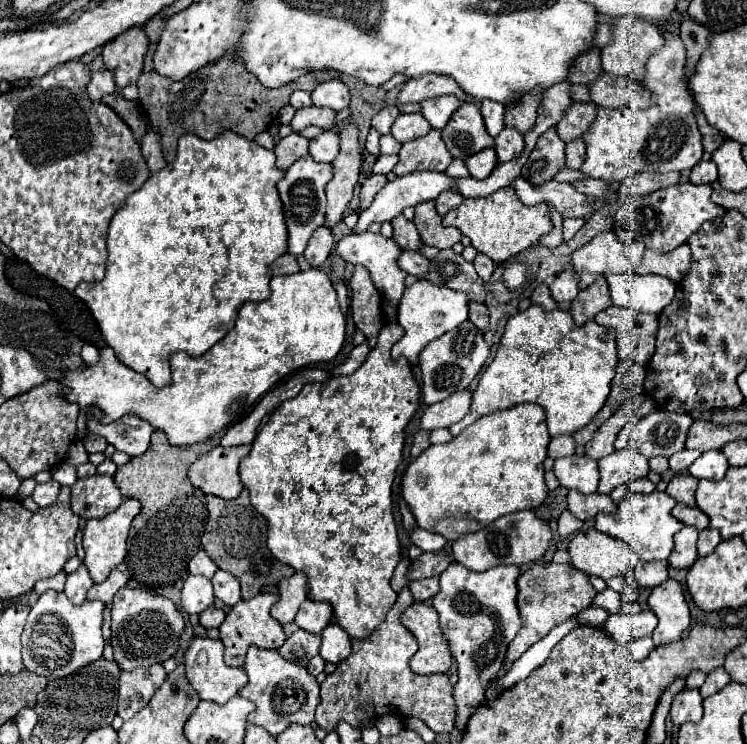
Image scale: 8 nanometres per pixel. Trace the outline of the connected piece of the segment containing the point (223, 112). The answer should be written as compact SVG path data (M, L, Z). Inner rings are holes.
M224 55L220 61L210 65L210 77L186 77L182 81L170 81L152 71L152 67L144 65L144 71L138 79L140 81L136 81L136 85L140 89L140 105L146 111L148 127L160 133L162 153L166 161L172 163L176 157L176 141L184 133L194 133L200 139L210 141L224 131L234 131L236 135L252 141L258 133L268 129L268 125L276 119L276 113L288 105L294 91L316 89L316 85L322 81L332 79L332 71L312 71L280 89L266 89L238 59Z

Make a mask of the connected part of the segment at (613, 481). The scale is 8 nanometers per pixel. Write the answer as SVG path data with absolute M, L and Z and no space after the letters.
M628 447L600 459L598 467L600 467L598 491L604 495L608 495L614 487L622 483L630 483L634 479L646 477L650 471L648 459L642 453L636 453L634 449Z

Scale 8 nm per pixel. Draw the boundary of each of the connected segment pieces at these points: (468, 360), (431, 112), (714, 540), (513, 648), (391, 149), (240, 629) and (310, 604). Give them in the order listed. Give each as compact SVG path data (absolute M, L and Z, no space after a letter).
M464 321L460 329L452 329L452 333L444 333L444 337L438 337L432 341L432 345L424 347L424 353L418 357L420 373L422 373L422 397L428 405L442 401L458 391L464 391L470 387L472 379L480 373L482 365L486 363L490 355L490 347L482 337L482 331L476 329L472 321Z
M442 95L442 97L432 97L428 101L420 101L422 115L428 119L428 123L436 129L444 129L452 113L462 105L460 99L454 95Z
M702 529L700 539L698 539L698 557L710 555L720 541L722 541L722 537L720 537L718 529Z
M540 561L534 563L518 579L518 609L520 609L524 623L522 623L520 633L514 637L512 645L508 645L506 659L514 663L524 651L528 651L536 641L540 641L558 623L590 607L594 597L596 597L596 591L590 585L590 577L578 571L576 567L558 565L558 563L540 563Z
M388 133L388 135L382 135L382 139L380 139L380 149L382 149L384 155L388 155L388 153L398 153L398 151L400 151L400 143L396 143L394 137Z
M258 593L252 599L240 601L240 605L234 605L232 609L228 609L224 623L220 625L220 639L224 643L224 661L230 667L242 667L244 665L244 657L250 645L258 645L262 649L278 649L282 647L286 635L282 625L272 619L270 615L270 607L278 601L276 595L270 593Z
M306 599L304 605L300 605L294 623L304 631L322 633L322 629L330 623L330 619L332 619L332 607L328 603Z

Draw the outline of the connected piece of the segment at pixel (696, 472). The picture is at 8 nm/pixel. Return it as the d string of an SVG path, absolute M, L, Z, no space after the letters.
M704 451L692 465L690 465L690 475L696 479L710 479L710 481L720 481L724 479L728 471L728 459L724 457L722 451Z

